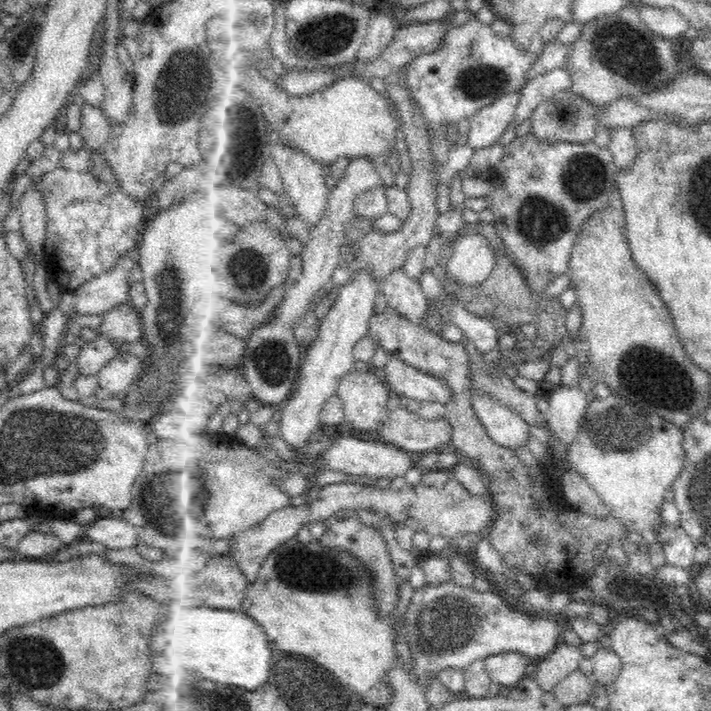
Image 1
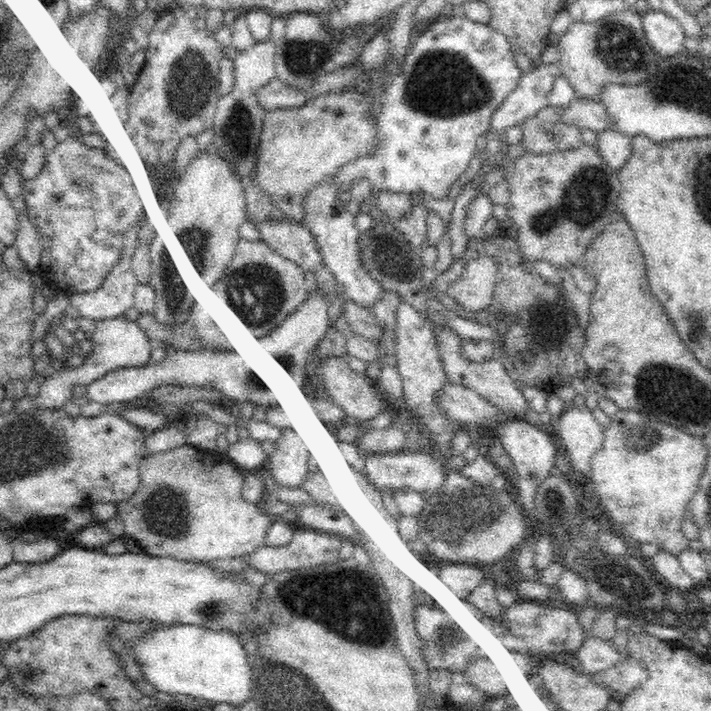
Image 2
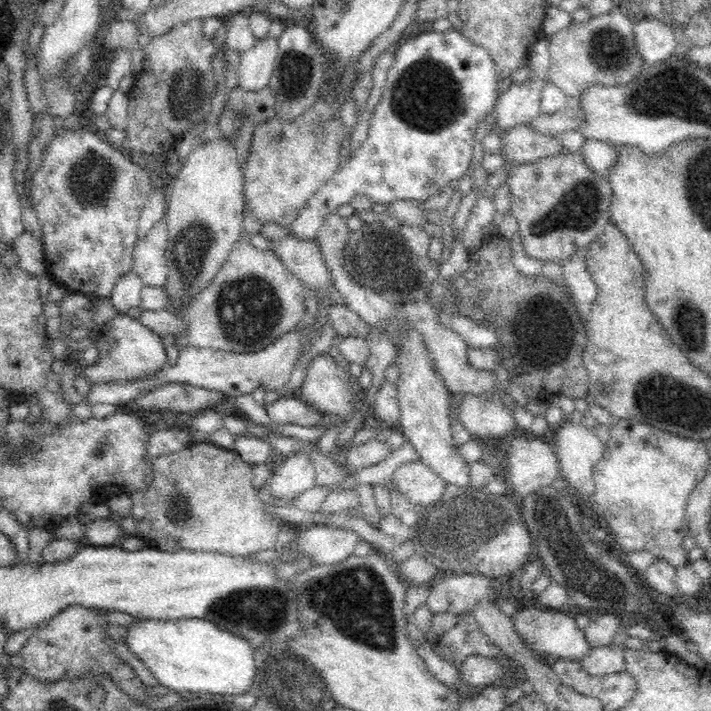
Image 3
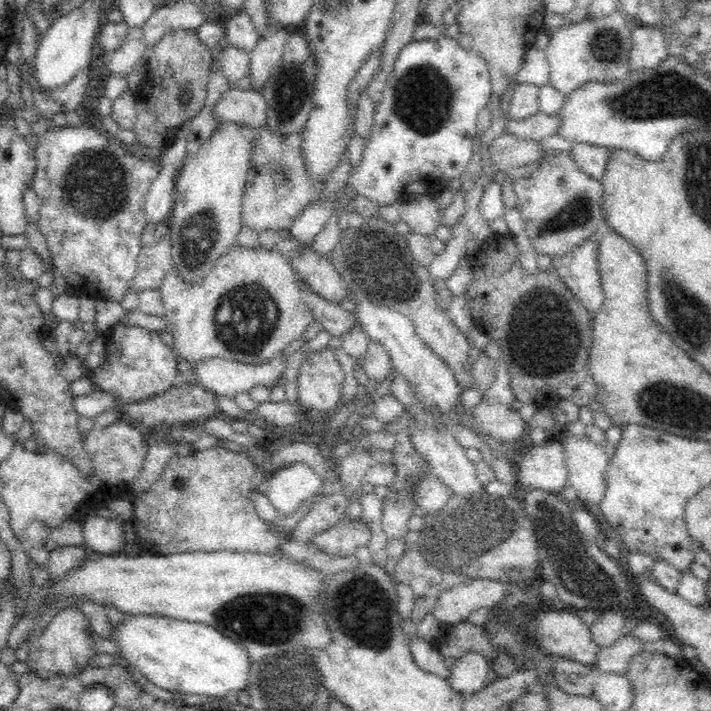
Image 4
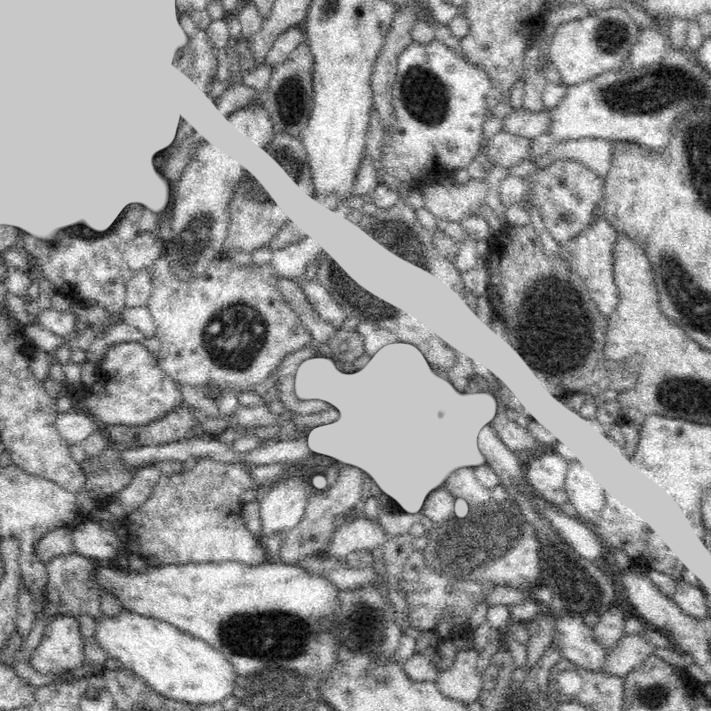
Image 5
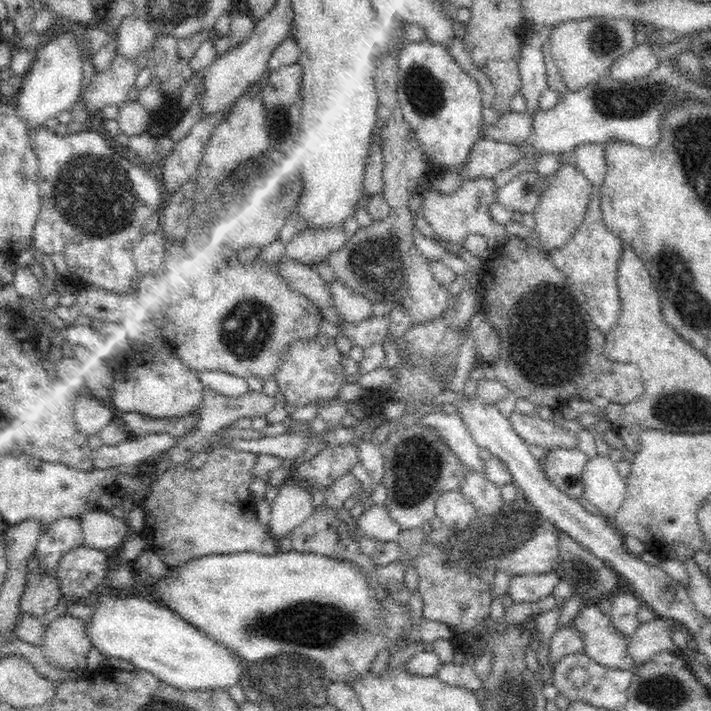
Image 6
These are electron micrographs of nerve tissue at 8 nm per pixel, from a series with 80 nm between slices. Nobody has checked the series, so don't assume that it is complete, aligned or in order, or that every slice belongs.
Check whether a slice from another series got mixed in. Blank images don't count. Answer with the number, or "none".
none

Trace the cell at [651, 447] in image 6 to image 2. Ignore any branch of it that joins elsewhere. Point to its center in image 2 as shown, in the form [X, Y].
[645, 478]

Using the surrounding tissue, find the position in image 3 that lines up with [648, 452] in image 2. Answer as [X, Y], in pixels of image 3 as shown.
[642, 456]

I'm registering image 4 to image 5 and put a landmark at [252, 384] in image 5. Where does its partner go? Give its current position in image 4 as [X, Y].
[260, 376]

